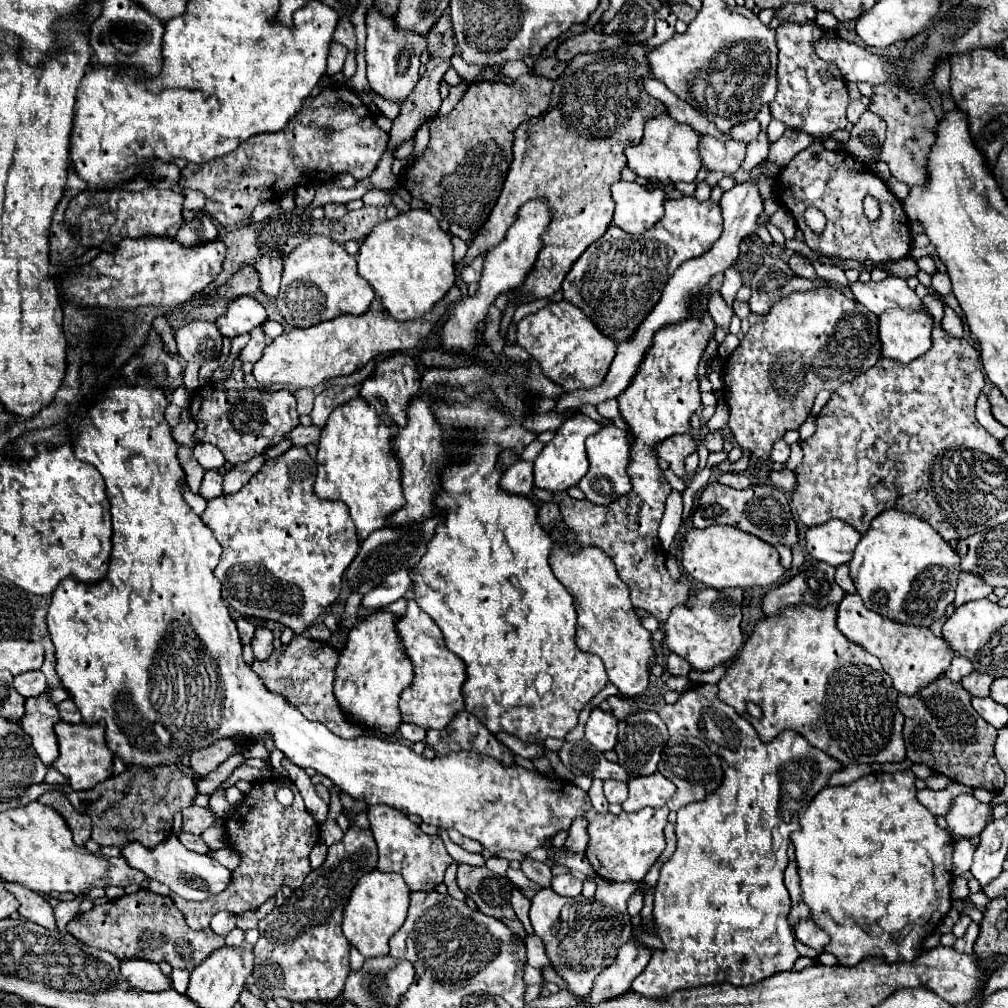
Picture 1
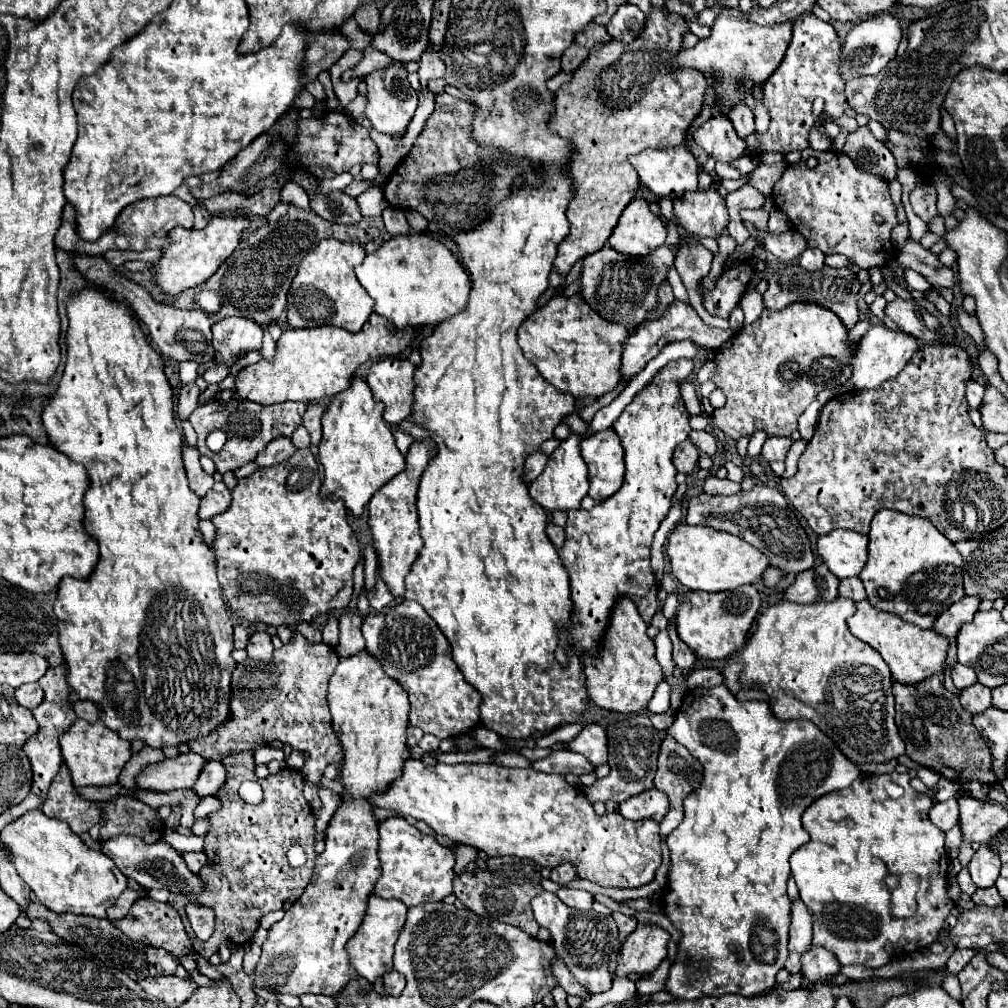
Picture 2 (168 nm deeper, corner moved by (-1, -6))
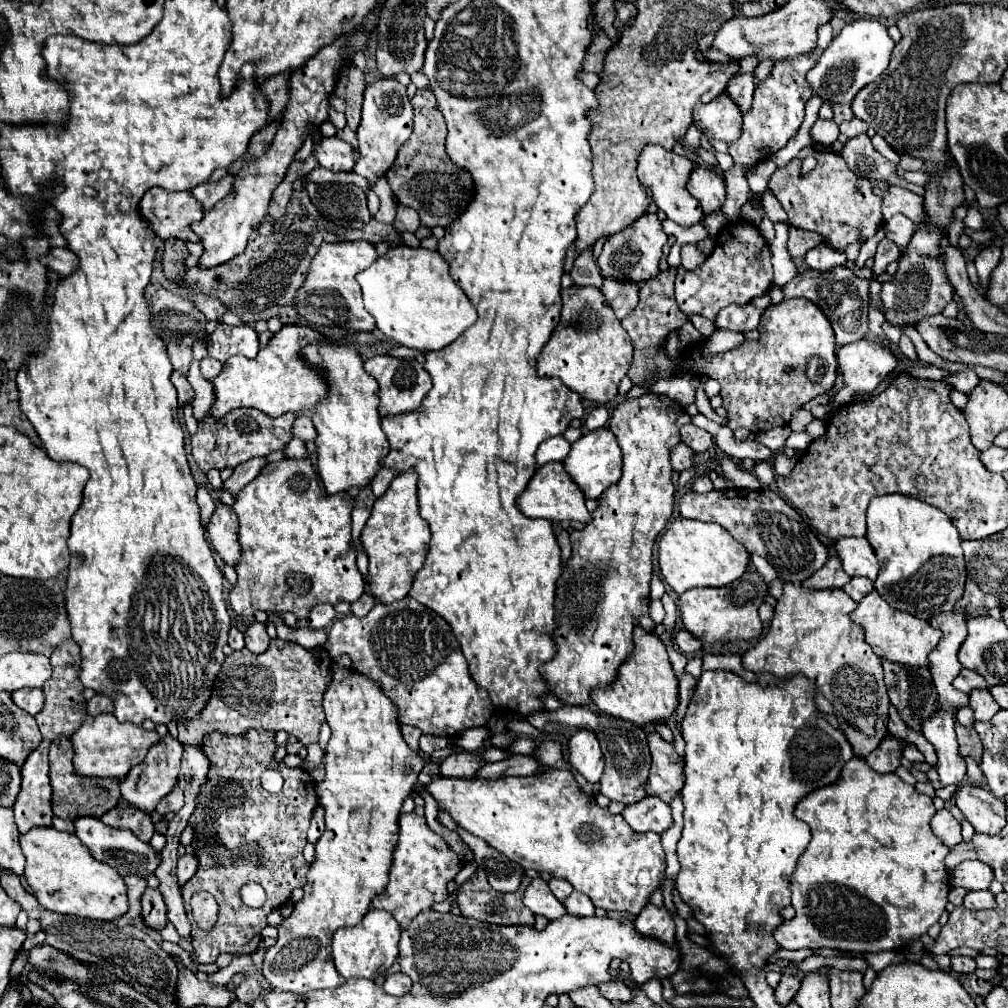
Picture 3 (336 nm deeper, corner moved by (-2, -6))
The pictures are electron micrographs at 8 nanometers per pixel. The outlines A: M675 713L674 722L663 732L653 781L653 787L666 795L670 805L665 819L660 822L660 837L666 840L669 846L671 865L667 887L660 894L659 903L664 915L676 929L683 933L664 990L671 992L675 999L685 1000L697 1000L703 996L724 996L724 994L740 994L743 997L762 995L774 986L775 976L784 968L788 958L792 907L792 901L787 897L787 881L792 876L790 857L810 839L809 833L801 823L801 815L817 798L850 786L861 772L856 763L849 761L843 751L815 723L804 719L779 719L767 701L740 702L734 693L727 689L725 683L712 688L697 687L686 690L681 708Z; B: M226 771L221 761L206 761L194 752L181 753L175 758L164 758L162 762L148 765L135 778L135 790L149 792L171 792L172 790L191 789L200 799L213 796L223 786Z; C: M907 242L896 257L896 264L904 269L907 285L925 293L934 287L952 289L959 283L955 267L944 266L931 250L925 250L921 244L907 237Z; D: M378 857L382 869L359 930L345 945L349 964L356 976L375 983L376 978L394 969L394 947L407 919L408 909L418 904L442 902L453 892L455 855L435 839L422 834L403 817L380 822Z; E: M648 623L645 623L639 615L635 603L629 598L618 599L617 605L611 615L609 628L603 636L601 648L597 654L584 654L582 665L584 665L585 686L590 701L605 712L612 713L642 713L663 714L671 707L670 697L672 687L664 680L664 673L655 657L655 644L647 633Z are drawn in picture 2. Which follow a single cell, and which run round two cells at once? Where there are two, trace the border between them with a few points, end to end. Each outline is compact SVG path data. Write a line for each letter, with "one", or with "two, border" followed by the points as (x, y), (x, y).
A: two, border (663, 735), (672, 736), (702, 765), (702, 777), (683, 799), (682, 818), (666, 839)
B: two, border (206, 761), (198, 775), (190, 788)
C: two, border (904, 269), (910, 268), (916, 271), (931, 286)
D: two, border (373, 893), (384, 899), (398, 899), (407, 909)
E: two, border (663, 678), (654, 688), (652, 695), (646, 703), (647, 711)

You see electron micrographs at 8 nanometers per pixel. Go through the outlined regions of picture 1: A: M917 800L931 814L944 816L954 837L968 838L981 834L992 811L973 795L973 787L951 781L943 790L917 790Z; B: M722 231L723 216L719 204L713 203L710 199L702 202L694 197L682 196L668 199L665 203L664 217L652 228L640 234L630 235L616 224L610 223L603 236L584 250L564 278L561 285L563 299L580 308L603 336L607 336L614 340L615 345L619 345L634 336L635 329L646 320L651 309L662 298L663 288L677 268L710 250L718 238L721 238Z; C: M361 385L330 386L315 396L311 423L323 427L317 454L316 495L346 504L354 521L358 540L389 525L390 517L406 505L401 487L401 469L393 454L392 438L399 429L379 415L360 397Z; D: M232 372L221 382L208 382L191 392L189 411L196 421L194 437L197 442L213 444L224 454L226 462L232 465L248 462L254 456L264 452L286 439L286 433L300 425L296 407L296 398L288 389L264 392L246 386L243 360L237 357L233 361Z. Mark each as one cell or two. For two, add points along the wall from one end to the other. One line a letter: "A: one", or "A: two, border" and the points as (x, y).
A: two, border (972, 793), (962, 792), (957, 795), (950, 802), (949, 808), (944, 814), (945, 816)
B: one
C: two, border (359, 397), (338, 405), (329, 414), (324, 426)
D: one

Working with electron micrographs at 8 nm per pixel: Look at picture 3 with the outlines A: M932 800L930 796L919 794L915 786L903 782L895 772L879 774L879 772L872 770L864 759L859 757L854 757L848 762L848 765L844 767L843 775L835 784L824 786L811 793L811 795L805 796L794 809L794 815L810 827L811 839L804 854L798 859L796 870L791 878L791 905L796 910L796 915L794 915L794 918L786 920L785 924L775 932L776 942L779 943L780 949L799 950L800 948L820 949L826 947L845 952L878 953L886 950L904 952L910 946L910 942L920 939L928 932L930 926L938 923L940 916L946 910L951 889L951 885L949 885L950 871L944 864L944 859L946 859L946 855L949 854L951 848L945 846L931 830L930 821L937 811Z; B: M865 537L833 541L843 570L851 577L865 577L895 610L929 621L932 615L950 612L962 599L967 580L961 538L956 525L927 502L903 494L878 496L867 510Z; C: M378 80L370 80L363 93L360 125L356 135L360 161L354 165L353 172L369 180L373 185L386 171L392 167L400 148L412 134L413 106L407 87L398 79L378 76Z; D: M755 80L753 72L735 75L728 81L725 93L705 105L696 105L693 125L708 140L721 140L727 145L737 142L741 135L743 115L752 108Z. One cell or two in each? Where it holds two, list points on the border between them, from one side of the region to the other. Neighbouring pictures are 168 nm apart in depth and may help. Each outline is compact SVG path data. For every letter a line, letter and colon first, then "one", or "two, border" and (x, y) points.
A: one
B: two, border (865, 536), (875, 553), (879, 566), (873, 583)
C: one
D: two, border (725, 93), (734, 104), (742, 115)

